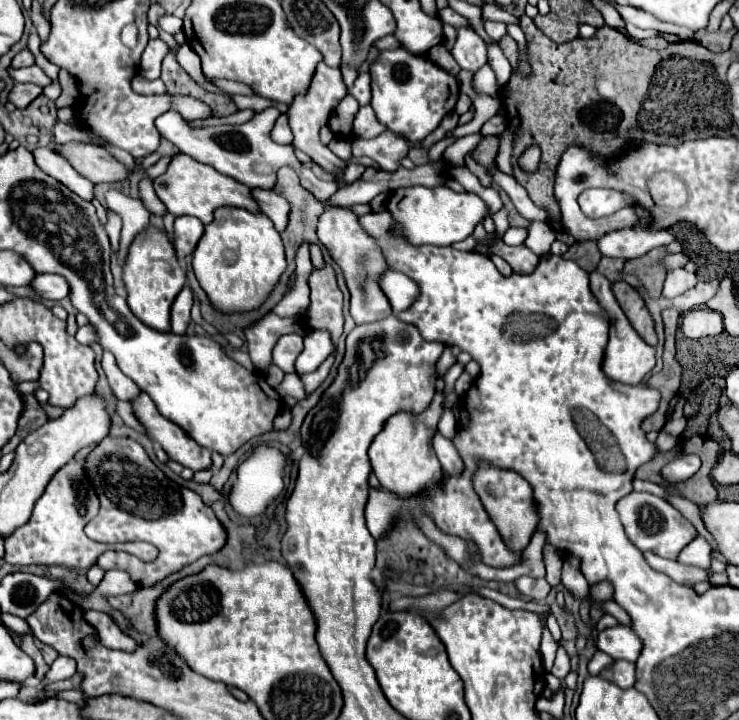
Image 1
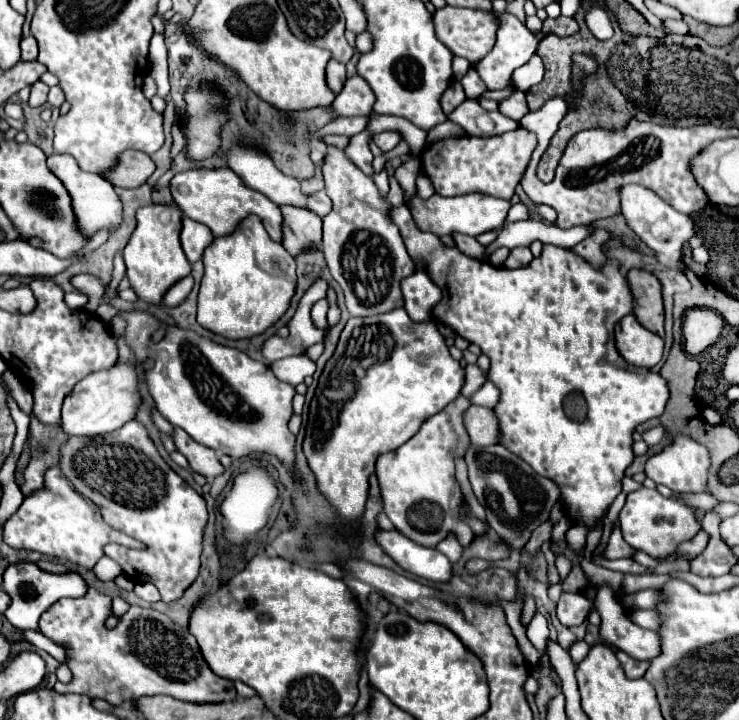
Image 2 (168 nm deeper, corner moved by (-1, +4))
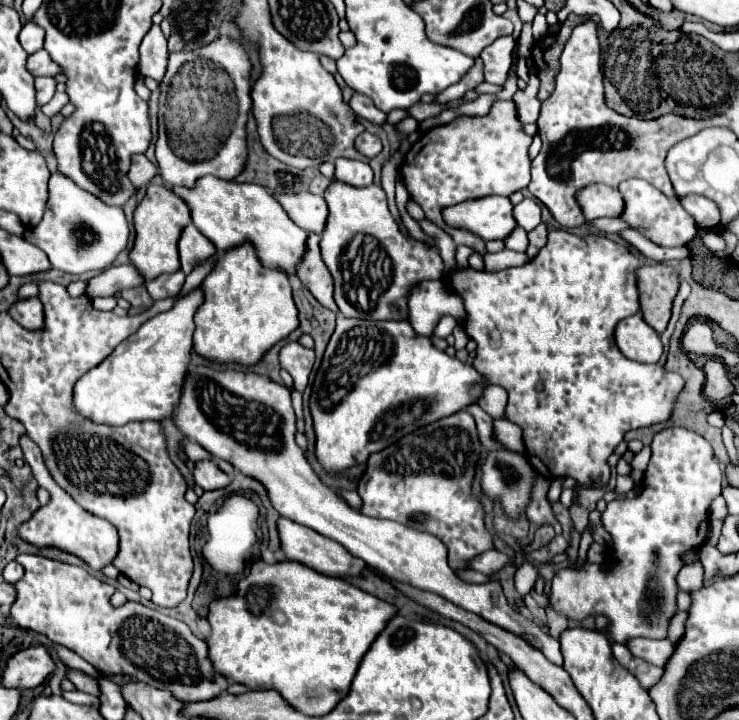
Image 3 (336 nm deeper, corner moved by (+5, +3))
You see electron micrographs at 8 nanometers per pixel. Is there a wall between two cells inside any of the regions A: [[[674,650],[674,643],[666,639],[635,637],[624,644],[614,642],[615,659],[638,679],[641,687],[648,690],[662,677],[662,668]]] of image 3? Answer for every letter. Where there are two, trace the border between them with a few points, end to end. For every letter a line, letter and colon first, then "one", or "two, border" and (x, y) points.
A: two, border (624, 643), (624, 646), (632, 654), (661, 668)

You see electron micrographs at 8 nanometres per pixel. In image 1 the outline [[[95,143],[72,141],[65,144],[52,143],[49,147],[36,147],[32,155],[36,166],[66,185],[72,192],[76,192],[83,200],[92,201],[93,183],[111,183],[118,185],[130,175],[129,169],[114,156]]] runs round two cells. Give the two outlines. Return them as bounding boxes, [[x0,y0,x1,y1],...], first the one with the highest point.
[[50,141,129,184],[33,147,95,201]]

